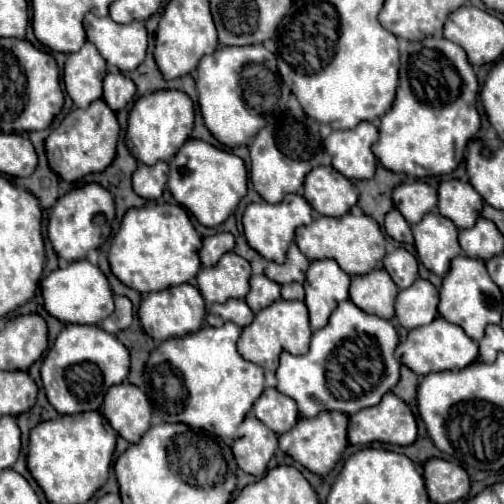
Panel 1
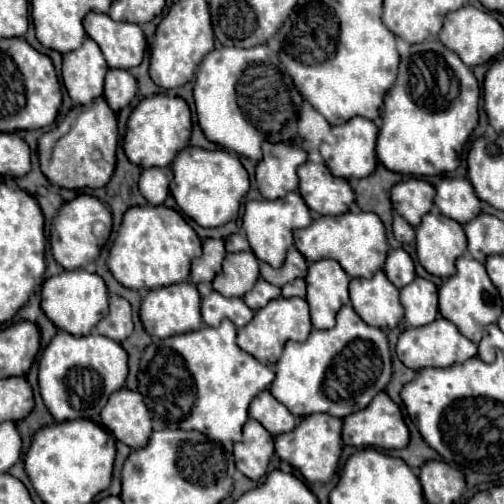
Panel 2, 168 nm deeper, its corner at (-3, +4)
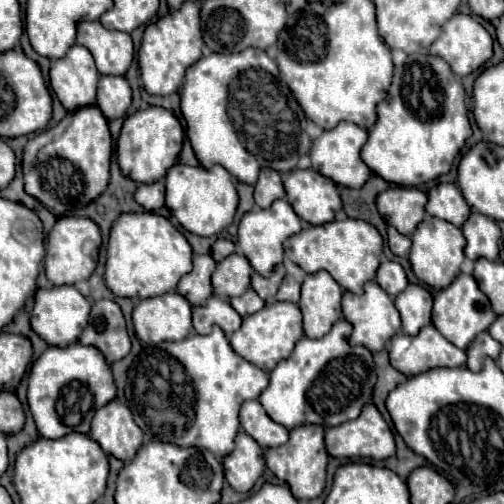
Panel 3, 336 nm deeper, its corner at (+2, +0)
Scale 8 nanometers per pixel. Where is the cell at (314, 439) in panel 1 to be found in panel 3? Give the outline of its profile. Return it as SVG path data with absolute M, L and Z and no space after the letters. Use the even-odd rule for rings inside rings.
M304 424L304 426L298 426L298 428L290 430L290 440L284 446L264 450L266 466L280 480L286 480L286 484L290 486L292 494L298 500L312 500L312 498L320 496L324 486L326 486L326 466L328 466L330 456L326 452L324 434L326 434L326 426L322 426L322 424Z

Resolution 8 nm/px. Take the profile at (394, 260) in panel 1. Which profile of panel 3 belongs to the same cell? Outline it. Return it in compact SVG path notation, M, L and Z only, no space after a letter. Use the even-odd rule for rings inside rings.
M386 260L380 264L380 268L376 272L376 280L390 296L400 294L408 286L408 280L406 280L402 266L398 262L392 262L392 260Z

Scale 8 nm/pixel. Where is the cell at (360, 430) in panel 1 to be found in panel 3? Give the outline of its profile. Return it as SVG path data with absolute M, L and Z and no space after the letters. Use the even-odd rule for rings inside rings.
M370 402L364 406L362 414L356 420L348 420L344 424L332 426L326 430L326 448L330 456L336 458L374 458L374 460L384 460L394 456L396 452L396 442L394 442L394 432L390 430L388 422L382 418L378 412L376 404Z

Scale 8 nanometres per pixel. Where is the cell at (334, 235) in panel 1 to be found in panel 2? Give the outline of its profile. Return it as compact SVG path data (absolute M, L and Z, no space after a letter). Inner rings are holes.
M347 212L341 216L319 216L313 220L311 226L295 230L295 248L305 256L309 262L331 258L341 264L341 268L351 278L371 278L375 272L383 268L387 256L387 236L383 222L373 212Z

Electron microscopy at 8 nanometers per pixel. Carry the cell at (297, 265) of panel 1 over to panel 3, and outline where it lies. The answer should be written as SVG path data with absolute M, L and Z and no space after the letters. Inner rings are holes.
M278 264L268 278L260 276L258 272L254 272L254 274L252 274L252 288L254 288L262 298L272 300L274 294L276 294L276 290L278 290L278 286L280 286L282 280L284 280L284 276L286 276L284 264Z

